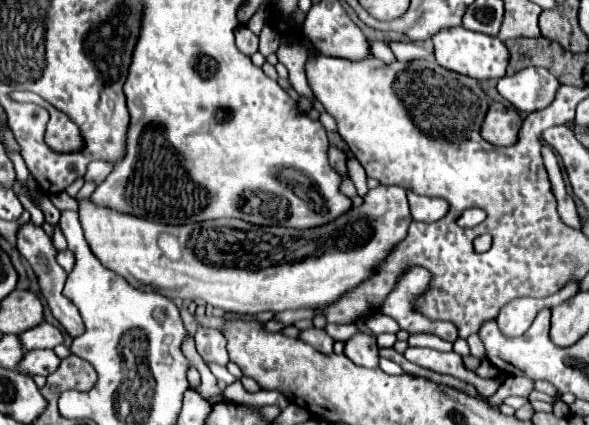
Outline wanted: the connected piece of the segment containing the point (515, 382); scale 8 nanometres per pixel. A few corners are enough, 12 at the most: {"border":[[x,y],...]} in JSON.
{"border":[[509,376],[488,403],[499,406],[508,396],[528,397],[534,381]]}

